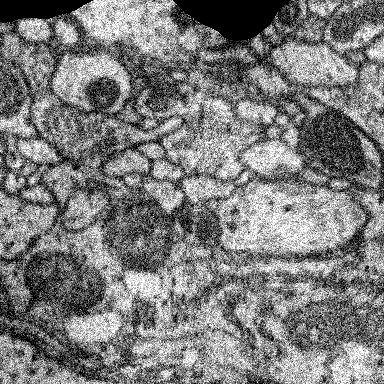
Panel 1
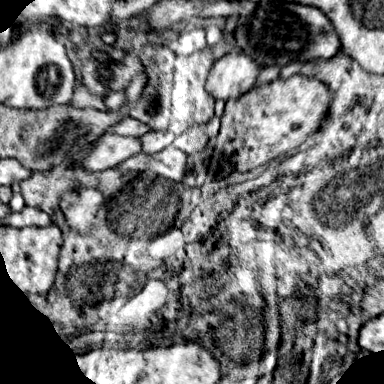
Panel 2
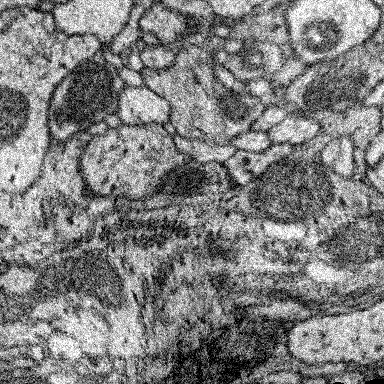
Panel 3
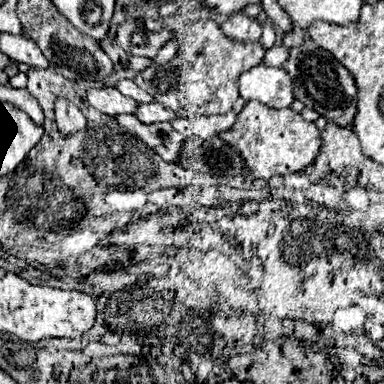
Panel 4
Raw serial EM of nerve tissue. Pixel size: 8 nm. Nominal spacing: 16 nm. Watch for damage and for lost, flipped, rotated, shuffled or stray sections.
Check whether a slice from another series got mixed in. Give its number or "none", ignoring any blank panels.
none

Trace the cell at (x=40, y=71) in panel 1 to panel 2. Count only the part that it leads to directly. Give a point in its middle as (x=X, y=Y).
(x=41, y=140)

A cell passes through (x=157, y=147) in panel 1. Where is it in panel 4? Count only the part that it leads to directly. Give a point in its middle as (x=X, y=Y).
(x=126, y=88)

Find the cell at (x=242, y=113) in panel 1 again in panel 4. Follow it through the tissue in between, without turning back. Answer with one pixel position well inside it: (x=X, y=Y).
(x=241, y=28)

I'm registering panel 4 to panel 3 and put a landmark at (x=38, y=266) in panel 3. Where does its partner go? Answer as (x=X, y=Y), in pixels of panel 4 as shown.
(x=370, y=230)

